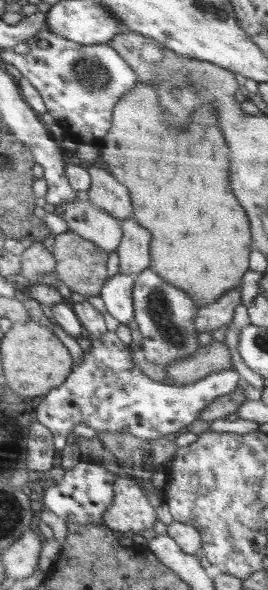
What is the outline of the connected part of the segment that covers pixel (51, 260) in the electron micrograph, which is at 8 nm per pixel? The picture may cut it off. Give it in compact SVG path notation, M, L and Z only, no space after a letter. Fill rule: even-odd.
M41 241L35 242L22 256L22 275L27 277L32 284L40 282L40 277L45 274L56 273L58 260L54 250L49 250Z

